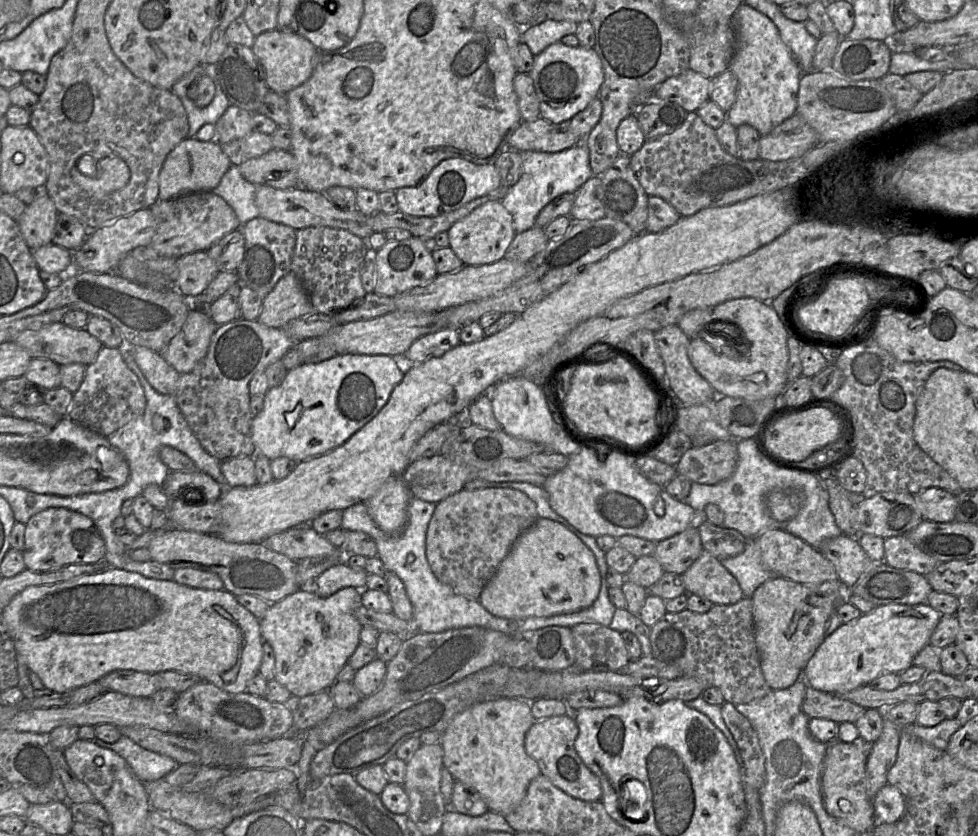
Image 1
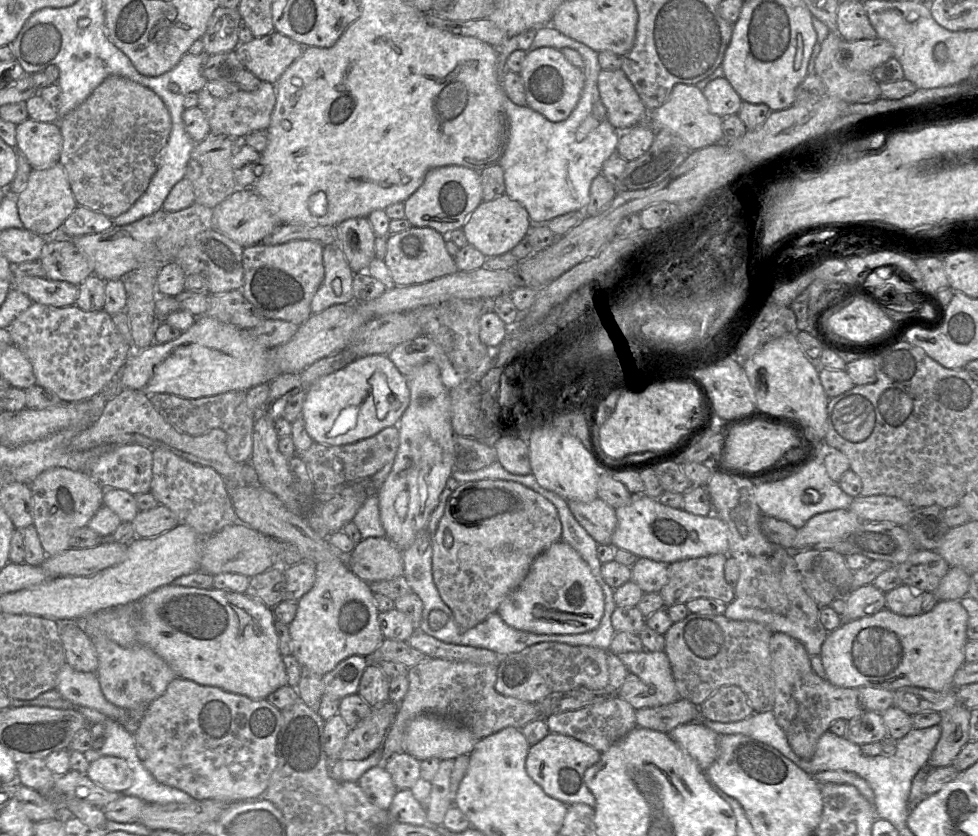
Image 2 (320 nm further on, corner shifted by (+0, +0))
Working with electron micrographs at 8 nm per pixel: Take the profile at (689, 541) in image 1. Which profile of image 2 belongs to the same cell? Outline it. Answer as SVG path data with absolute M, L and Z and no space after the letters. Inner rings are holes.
M637 558L631 566L631 581L637 584L644 593L659 592L667 583L667 563L648 558Z

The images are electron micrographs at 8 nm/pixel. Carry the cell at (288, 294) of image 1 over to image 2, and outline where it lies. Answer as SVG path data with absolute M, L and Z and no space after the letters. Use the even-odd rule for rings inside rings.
M337 243L324 246L322 251L324 278L311 302L312 314L319 313L333 305L354 302L352 272Z

